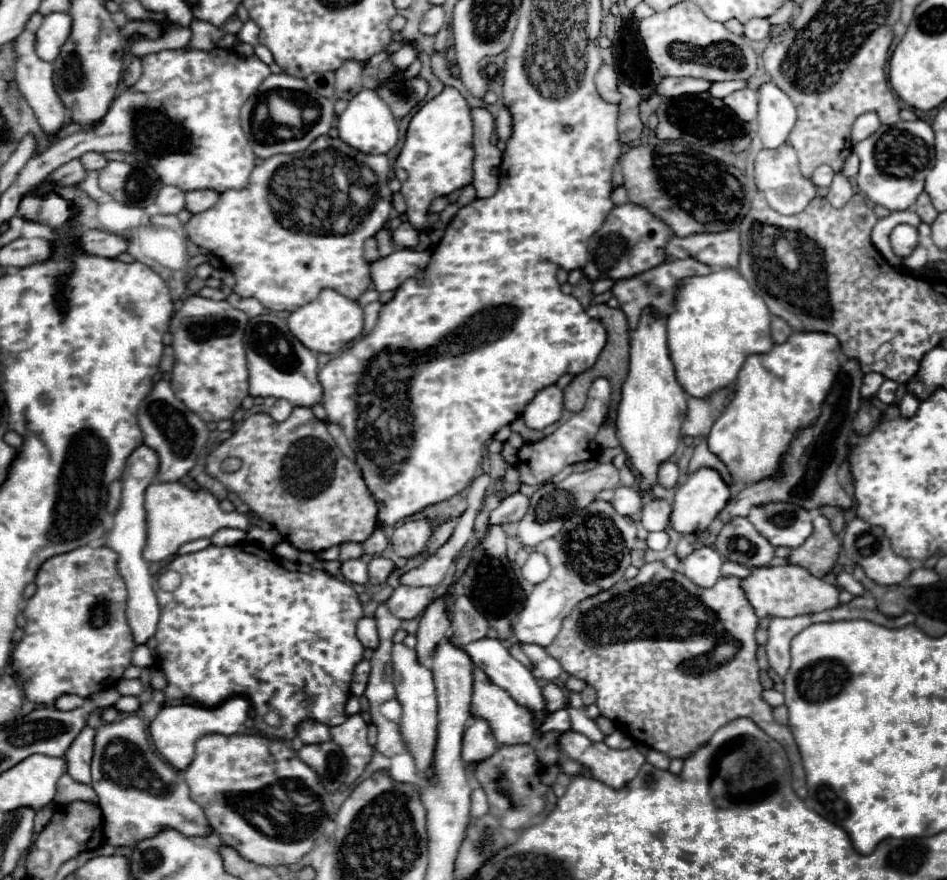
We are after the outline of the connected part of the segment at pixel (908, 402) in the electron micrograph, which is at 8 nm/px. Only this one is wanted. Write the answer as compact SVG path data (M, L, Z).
M905 395L903 401L899 403L901 417L903 417L903 419L909 419L909 415L915 415L915 413L917 413L917 407L919 407L919 401L917 401L913 395Z

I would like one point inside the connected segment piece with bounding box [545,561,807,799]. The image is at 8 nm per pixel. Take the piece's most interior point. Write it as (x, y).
(672, 662)

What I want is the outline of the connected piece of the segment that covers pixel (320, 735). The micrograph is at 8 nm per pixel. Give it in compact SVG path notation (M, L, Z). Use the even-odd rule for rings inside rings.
M307 719L307 721L301 721L297 725L297 735L303 743L323 743L327 739L331 739L329 735L329 727L319 723L319 721L313 721L313 719Z

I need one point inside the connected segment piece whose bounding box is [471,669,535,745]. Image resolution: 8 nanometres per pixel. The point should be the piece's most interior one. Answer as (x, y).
(511, 724)

